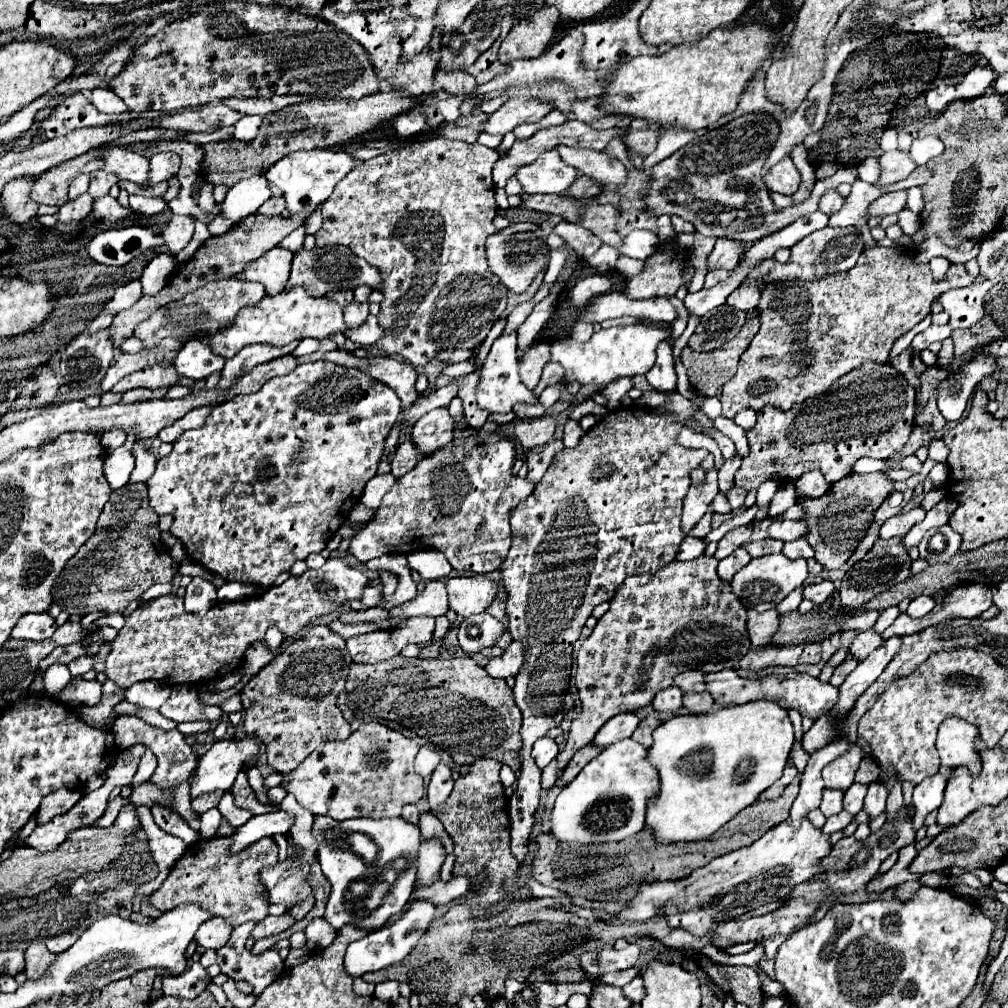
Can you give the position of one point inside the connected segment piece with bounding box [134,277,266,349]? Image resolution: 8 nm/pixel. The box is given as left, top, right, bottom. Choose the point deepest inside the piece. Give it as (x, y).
(201, 313)

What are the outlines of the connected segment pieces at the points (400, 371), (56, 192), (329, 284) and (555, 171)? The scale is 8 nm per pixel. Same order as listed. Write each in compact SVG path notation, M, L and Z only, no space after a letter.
M336 349L328 351L324 361L332 361L342 367L354 367L368 377L382 381L400 397L401 409L409 407L418 398L416 393L416 371L410 363L396 361L392 357L356 357L352 351Z
M84 153L72 161L64 161L64 165L56 165L36 177L30 199L44 205L64 205L68 203L68 185L82 173L92 173L100 169L100 159L96 153Z
M330 245L330 247L314 247L312 251L300 249L294 255L292 261L292 273L286 283L286 291L292 287L302 285L312 297L322 297L328 291L340 291L340 289L356 289L360 285L368 285L370 289L380 289L380 271L372 267L366 259L360 259L344 245Z
M548 151L540 155L532 165L526 165L524 169L516 171L516 179L520 181L524 193L536 195L558 195L576 179L576 169L566 165L556 151Z

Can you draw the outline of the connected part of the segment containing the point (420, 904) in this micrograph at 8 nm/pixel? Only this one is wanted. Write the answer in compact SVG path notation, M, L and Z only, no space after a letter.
M410 899L408 901L408 909L402 913L402 917L398 921L394 921L392 925L386 925L384 929L372 931L366 937L354 941L348 945L346 949L346 959L344 959L344 967L352 977L360 977L368 971L380 971L386 969L390 965L400 963L416 945L418 941L426 935L432 919L436 917L438 907L432 901L420 901L420 899Z

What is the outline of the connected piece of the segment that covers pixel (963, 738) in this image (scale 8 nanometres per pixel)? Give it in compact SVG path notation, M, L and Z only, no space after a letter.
M950 717L940 725L936 749L940 753L940 761L948 769L966 767L972 777L978 777L982 771L982 757L976 747L978 729L966 723L964 719Z

